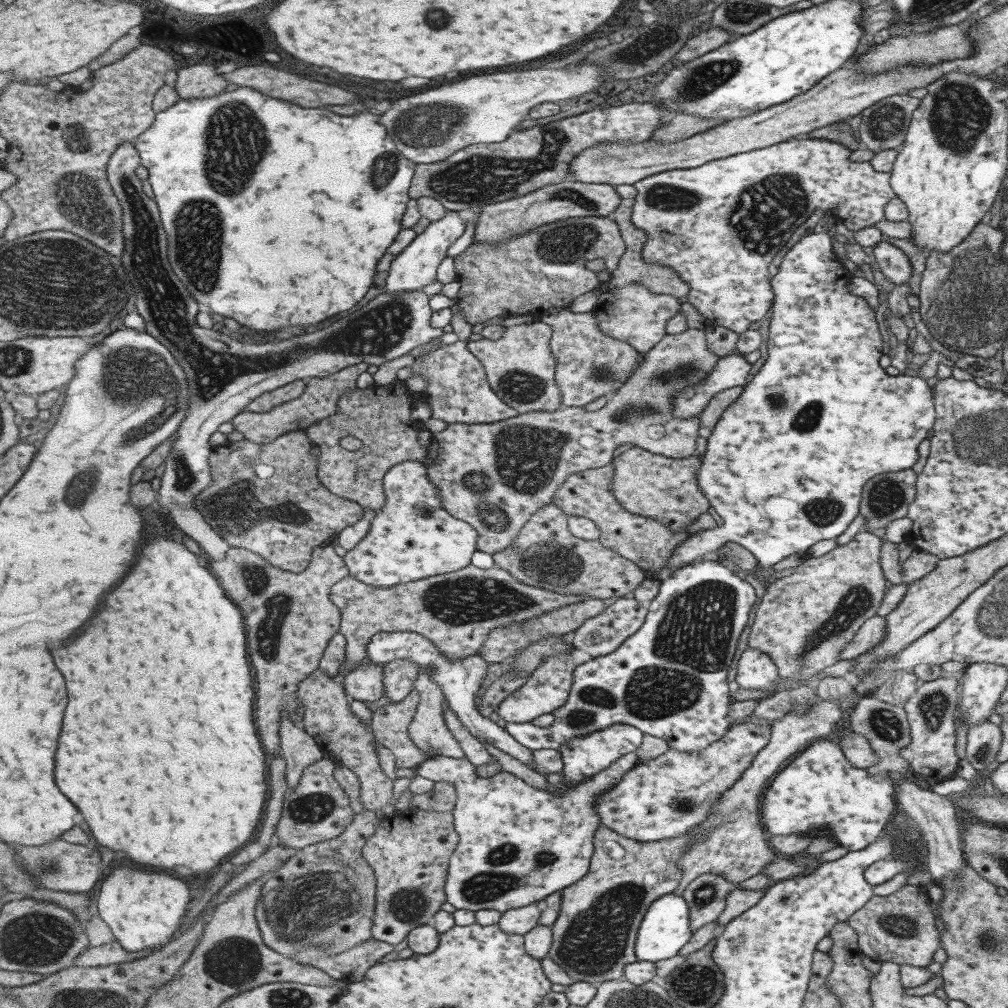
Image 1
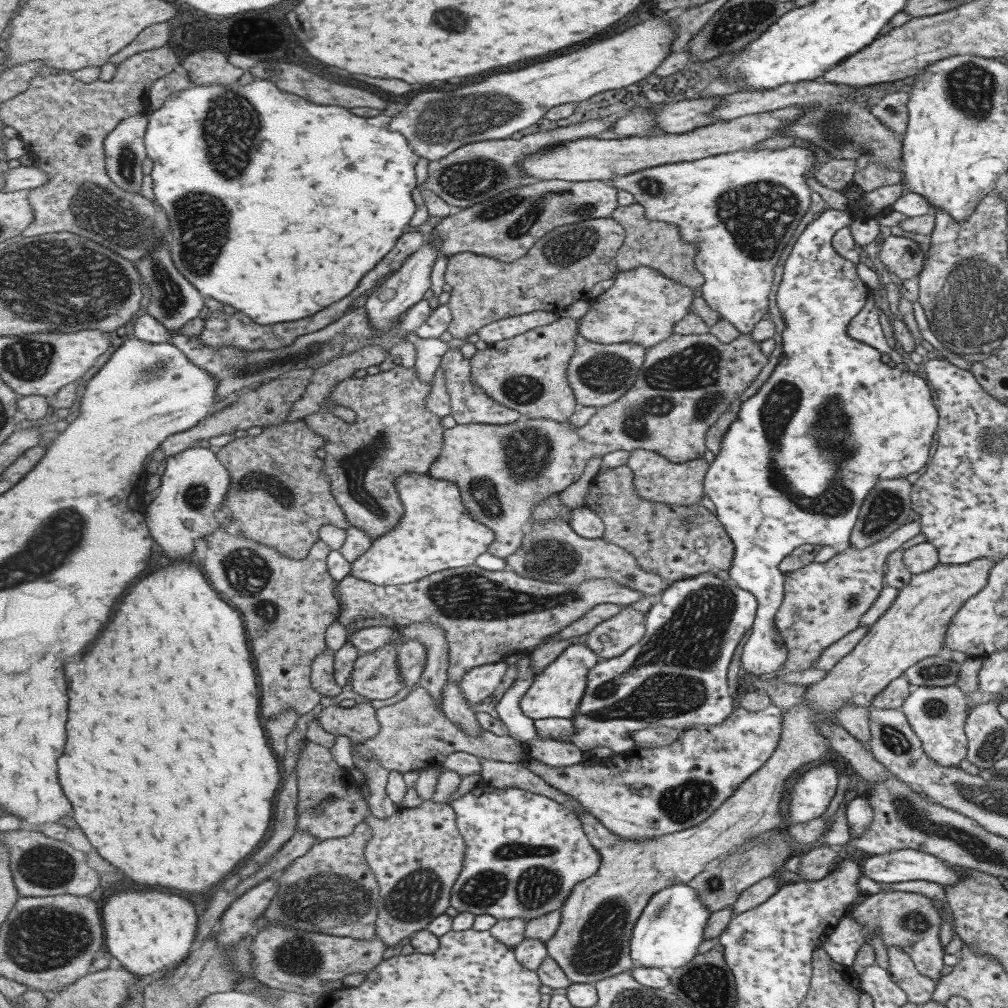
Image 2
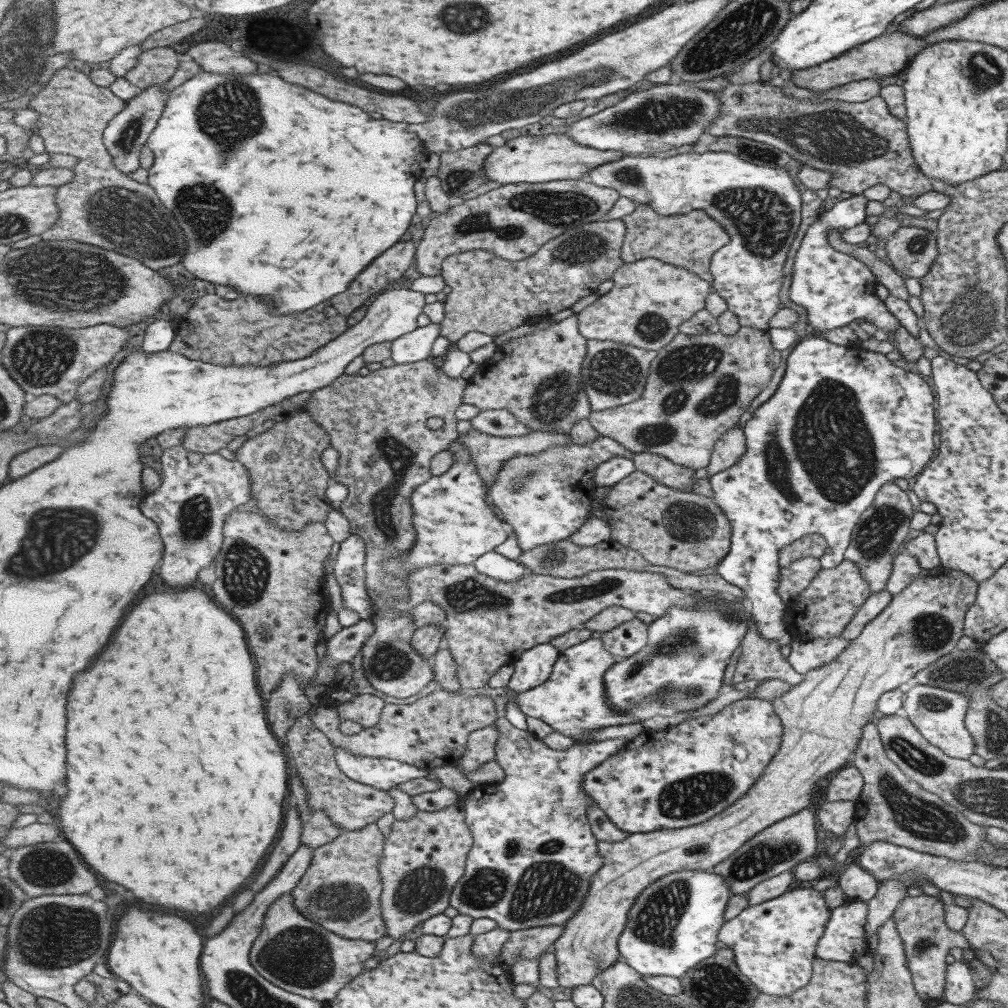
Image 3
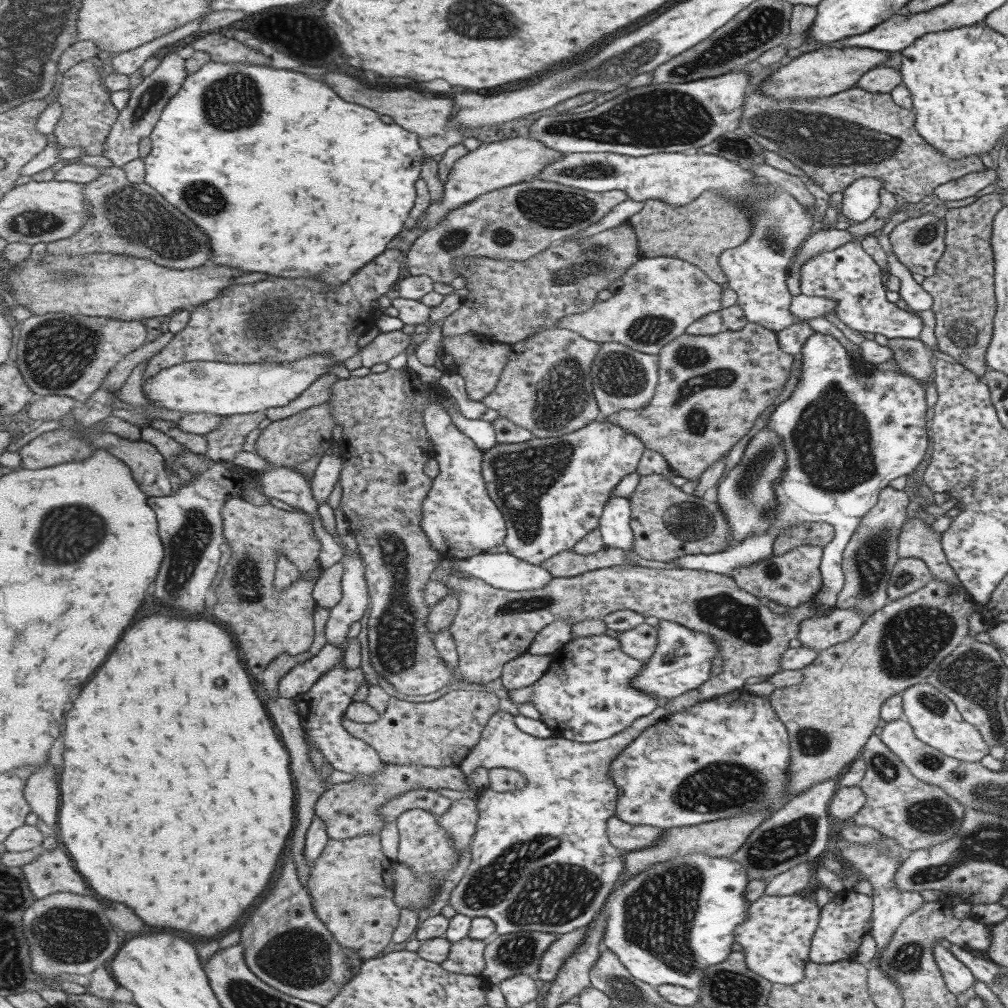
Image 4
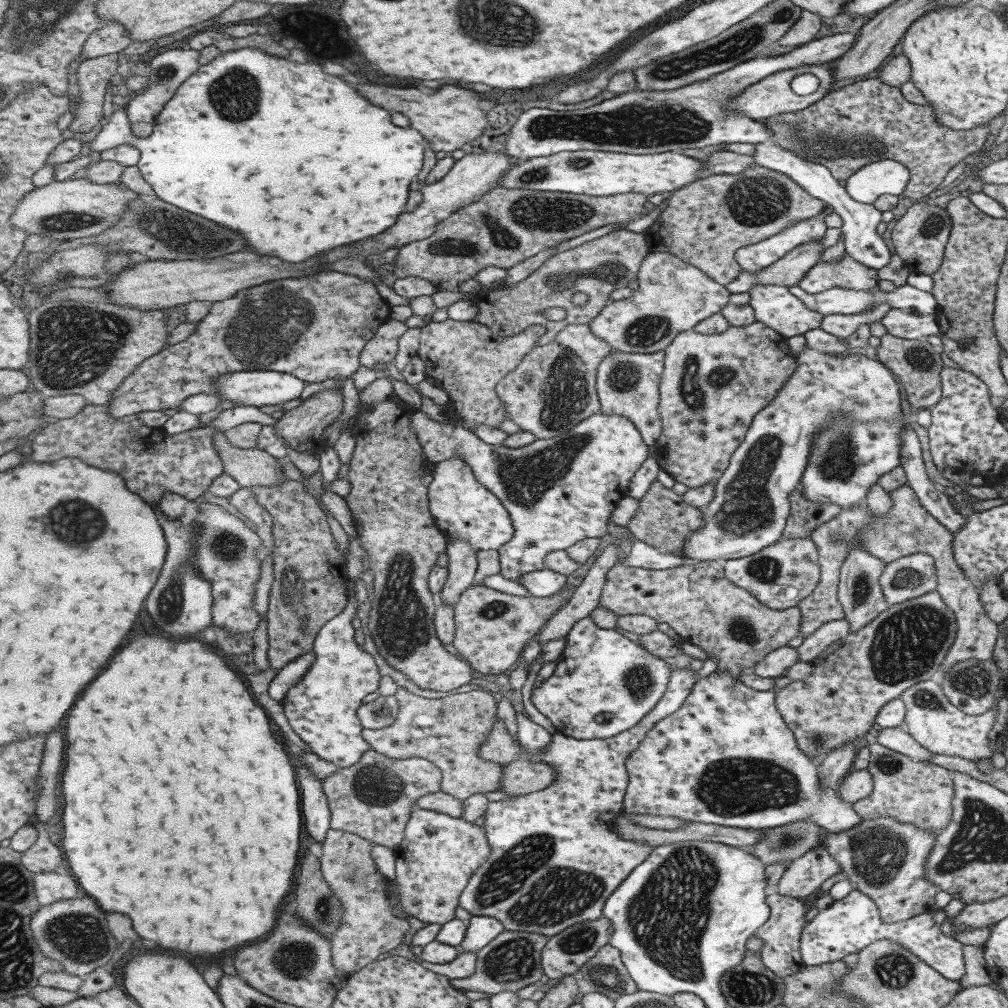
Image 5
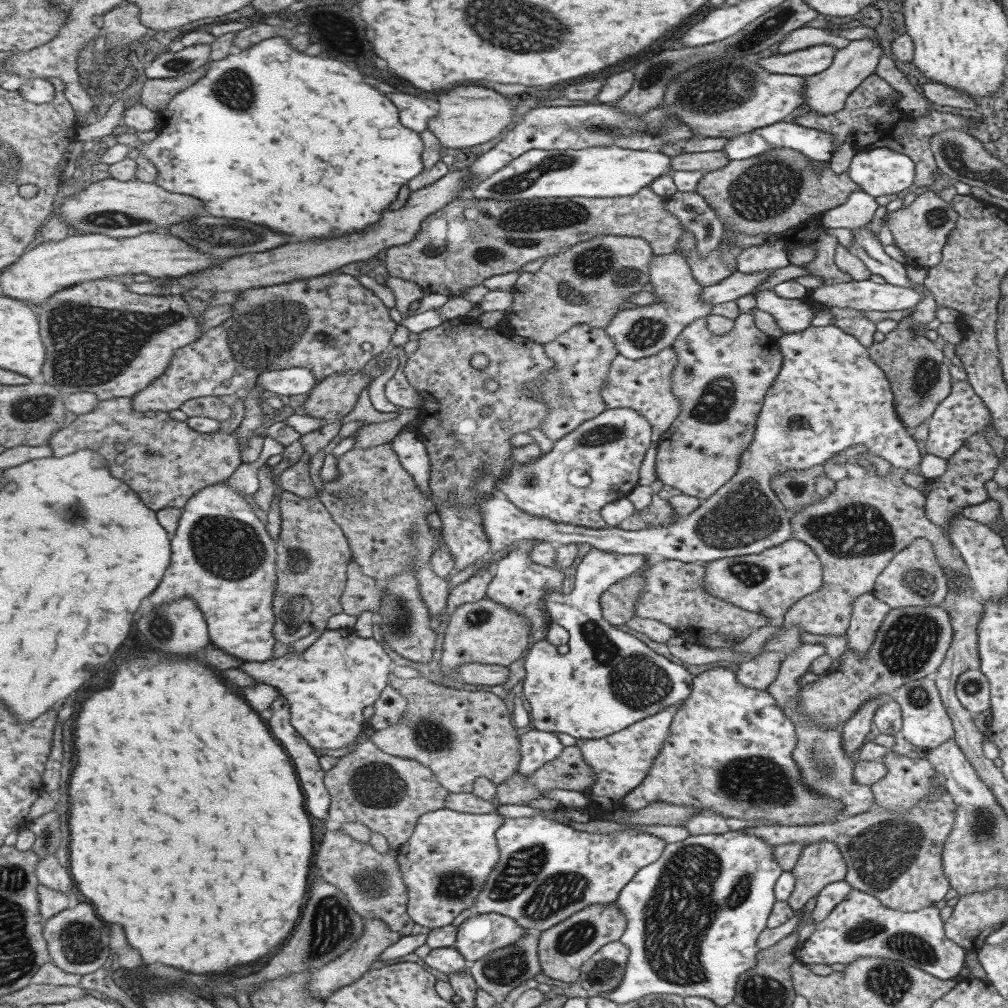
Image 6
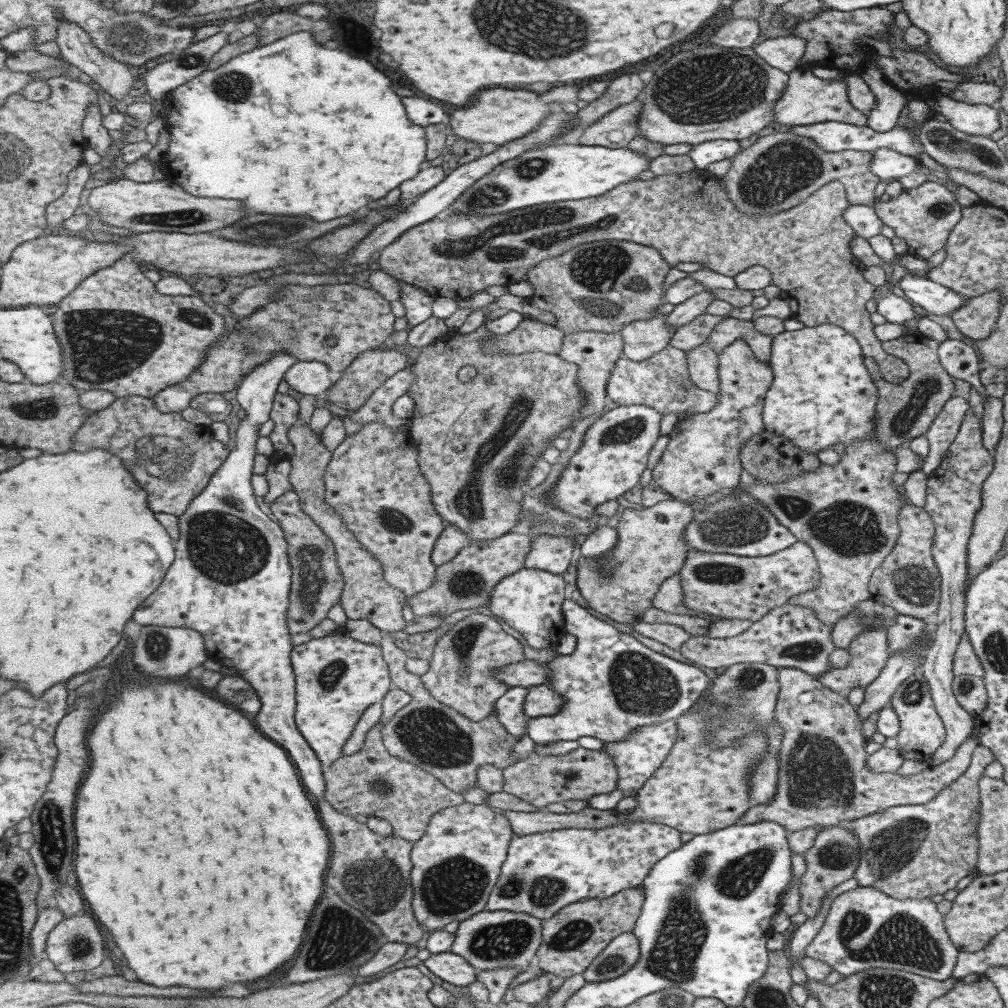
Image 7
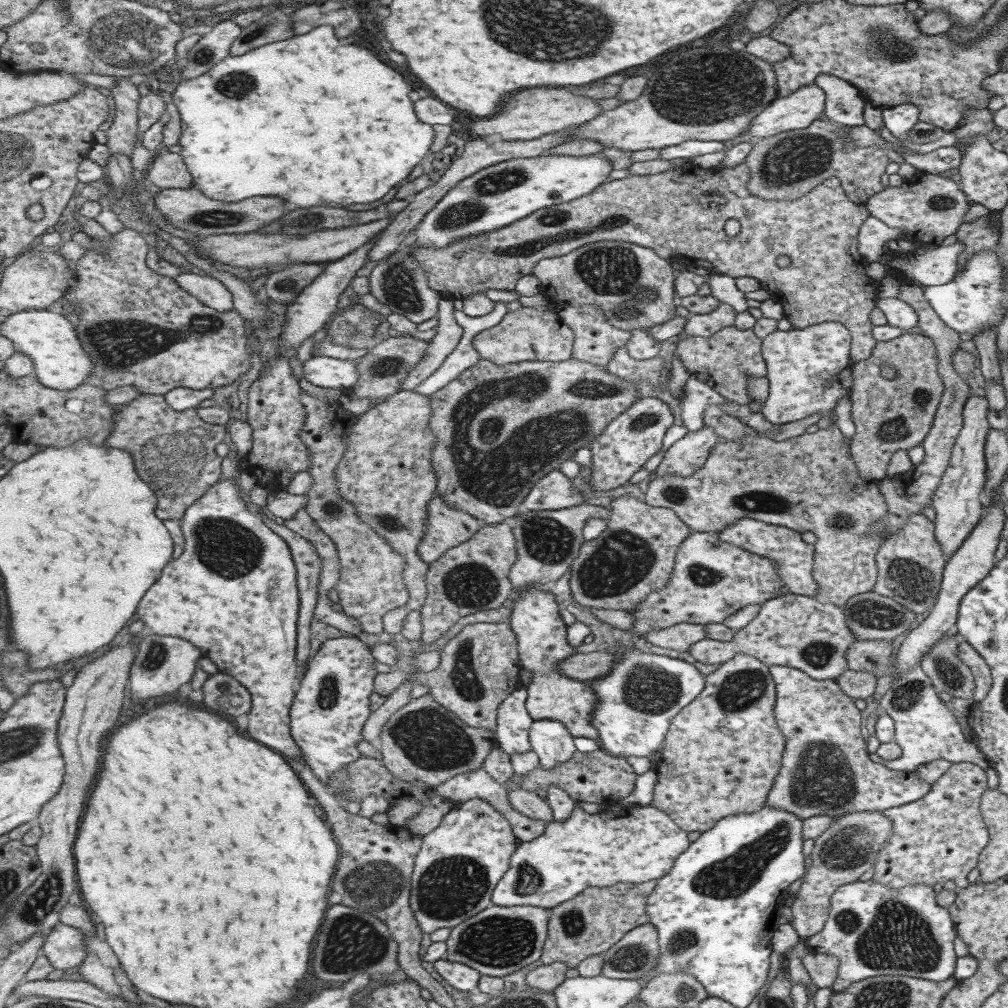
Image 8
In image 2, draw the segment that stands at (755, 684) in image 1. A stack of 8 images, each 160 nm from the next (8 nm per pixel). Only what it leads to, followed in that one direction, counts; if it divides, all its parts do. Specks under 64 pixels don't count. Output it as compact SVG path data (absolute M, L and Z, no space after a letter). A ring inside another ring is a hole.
M831 208L823 210L816 219L806 225L793 244L791 253L787 256L787 260L783 262L785 266L781 270L781 282L779 282L777 294L775 294L777 310L781 318L783 318L783 324L785 325L783 332L781 332L780 358L773 370L768 374L768 379L765 379L765 382L759 386L759 390L753 396L749 396L745 402L740 403L736 418L729 424L728 429L721 437L720 449L714 456L713 461L708 464L708 469L703 477L704 494L714 504L713 508L715 508L716 519L721 523L721 527L723 527L734 546L732 563L727 570L729 572L729 580L732 580L735 585L743 590L750 592L755 597L757 603L751 633L743 648L741 648L739 672L746 672L746 674L775 672L779 666L782 666L786 657L785 647L782 646L781 637L778 636L777 629L773 624L773 617L783 598L784 573L778 569L780 560L792 552L794 548L805 543L832 546L837 551L836 554L847 548L849 546L848 539L855 524L859 507L865 495L875 484L875 481L905 477L907 474L917 472L919 468L924 466L929 458L929 444L933 440L933 433L937 426L938 414L933 405L931 392L921 376L909 371L900 371L895 367L890 368L885 363L881 363L878 350L863 344L863 342L853 340L845 334L849 321L865 304L867 296L869 296L869 289L857 277L855 265L833 251L830 240L836 230L848 227L855 218L857 218L855 213L847 210L839 211Z

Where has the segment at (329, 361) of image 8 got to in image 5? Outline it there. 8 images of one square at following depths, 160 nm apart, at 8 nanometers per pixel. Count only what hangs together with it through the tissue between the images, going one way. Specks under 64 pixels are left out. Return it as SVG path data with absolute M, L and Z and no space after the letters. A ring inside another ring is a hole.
M276 370L237 371L221 375L217 380L217 396L219 400L238 402L243 406L261 407L281 405L283 402L299 399L305 380L297 375Z

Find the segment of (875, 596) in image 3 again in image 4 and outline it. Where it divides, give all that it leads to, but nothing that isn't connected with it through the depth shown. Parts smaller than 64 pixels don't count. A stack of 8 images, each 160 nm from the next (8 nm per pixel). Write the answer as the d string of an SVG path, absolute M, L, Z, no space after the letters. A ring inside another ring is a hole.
M833 608L827 616L802 620L798 624L796 638L803 646L816 651L825 650L853 636L867 617L867 613L855 609Z

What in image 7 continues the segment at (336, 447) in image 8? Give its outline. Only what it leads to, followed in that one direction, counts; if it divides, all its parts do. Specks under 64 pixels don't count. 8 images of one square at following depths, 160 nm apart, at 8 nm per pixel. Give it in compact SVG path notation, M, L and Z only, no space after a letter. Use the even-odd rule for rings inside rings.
M300 418L289 430L289 440L295 445L295 452L291 454L290 481L294 486L294 491L300 495L300 501L305 512L311 515L325 534L332 538L335 543L340 562L340 569L344 576L346 585L344 586L341 606L346 611L347 618L353 620L367 619L382 631L390 631L393 634L404 635L404 630L409 622L403 618L403 608L408 596L402 590L391 586L385 578L384 568L380 560L377 560L369 552L362 542L357 540L353 531L344 523L343 517L326 501L325 473L329 462L332 461L334 451L329 451L317 434L303 425Z

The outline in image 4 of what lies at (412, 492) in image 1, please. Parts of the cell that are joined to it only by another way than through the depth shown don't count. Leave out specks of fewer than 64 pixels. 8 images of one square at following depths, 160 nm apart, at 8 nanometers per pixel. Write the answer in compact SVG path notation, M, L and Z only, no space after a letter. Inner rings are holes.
M429 399L424 423L435 447L435 456L443 467L439 476L433 479L432 489L424 500L422 526L432 547L441 552L444 558L467 559L505 545L508 521L504 511L489 494L488 482L484 477L483 450L469 435L457 428L449 410L445 410L437 399Z

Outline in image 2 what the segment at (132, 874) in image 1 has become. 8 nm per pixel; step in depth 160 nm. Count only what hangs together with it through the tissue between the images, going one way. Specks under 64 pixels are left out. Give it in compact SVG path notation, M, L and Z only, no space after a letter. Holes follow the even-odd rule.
M123 890L113 894L101 908L107 952L141 978L152 976L160 981L196 948L198 916L193 902L185 896L165 890Z

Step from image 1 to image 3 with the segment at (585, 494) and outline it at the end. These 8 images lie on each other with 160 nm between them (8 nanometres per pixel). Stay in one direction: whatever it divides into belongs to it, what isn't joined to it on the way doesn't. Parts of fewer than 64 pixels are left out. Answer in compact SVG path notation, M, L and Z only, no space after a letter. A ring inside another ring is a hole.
M633 471L612 484L602 508L612 516L611 539L621 546L638 552L649 564L657 568L674 568L683 573L714 568L730 547L731 525L722 510L715 506L711 497L663 486L641 471Z

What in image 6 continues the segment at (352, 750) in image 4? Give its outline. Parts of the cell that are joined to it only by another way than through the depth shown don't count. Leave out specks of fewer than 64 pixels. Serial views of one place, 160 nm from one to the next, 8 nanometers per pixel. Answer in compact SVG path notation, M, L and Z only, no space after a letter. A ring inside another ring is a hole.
M326 629L306 650L298 655L288 653L283 657L267 662L245 662L239 668L254 676L258 682L268 684L270 689L280 690L288 699L292 714L292 725L308 740L312 747L319 750L343 750L357 742L368 726L363 710L373 706L381 693L389 686L389 672L395 666L383 646L372 638L361 638L353 630Z

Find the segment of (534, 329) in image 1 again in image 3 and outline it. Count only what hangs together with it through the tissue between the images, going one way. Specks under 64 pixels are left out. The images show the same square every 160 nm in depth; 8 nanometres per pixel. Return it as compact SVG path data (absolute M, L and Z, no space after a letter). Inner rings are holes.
M577 315L549 326L549 330L539 330L521 338L511 339L502 346L497 356L483 362L481 368L468 380L464 403L476 406L481 411L510 410L533 431L559 429L569 433L578 420L589 419L593 412L582 379L584 360L588 356L590 343L588 338L581 335Z

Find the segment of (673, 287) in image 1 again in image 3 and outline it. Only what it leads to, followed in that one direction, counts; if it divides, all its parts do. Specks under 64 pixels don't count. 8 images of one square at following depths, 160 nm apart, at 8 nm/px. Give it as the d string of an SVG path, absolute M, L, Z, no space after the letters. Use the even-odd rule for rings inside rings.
M637 204L633 212L620 219L627 227L624 250L621 250L623 264L655 257L663 263L685 269L703 281L713 280L709 273L710 256L728 241L728 236L719 224L702 210L665 216L657 214L650 206Z

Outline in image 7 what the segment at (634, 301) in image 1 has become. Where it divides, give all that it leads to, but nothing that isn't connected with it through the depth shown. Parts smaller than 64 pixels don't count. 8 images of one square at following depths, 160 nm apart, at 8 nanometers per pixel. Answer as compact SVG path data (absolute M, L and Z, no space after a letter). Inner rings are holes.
M655 315L649 320L637 320L625 325L618 332L623 344L623 356L633 361L644 361L653 357L661 349L669 346L673 328L665 324L665 316Z

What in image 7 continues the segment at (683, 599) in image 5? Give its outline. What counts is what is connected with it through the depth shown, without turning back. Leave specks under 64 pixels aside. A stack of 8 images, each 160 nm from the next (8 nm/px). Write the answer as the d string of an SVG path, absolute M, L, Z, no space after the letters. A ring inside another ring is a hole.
M677 572L672 574L657 589L655 597L652 598L651 606L657 608L657 610L663 610L663 612L669 612L669 614L687 614L687 616L697 616L697 618L704 618L708 622L713 622L713 620L708 620L708 616L705 613L696 613L686 609L682 603L682 594L683 591Z

